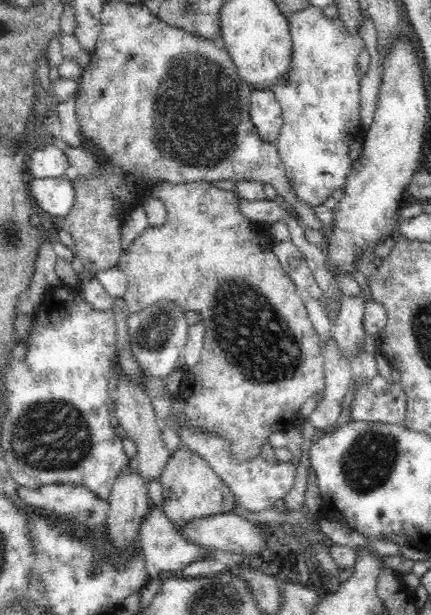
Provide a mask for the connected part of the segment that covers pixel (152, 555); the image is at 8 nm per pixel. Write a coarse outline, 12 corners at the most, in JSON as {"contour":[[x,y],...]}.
{"contour":[[162,506],[140,524],[135,544],[146,580],[214,558],[214,549],[186,537]]}

